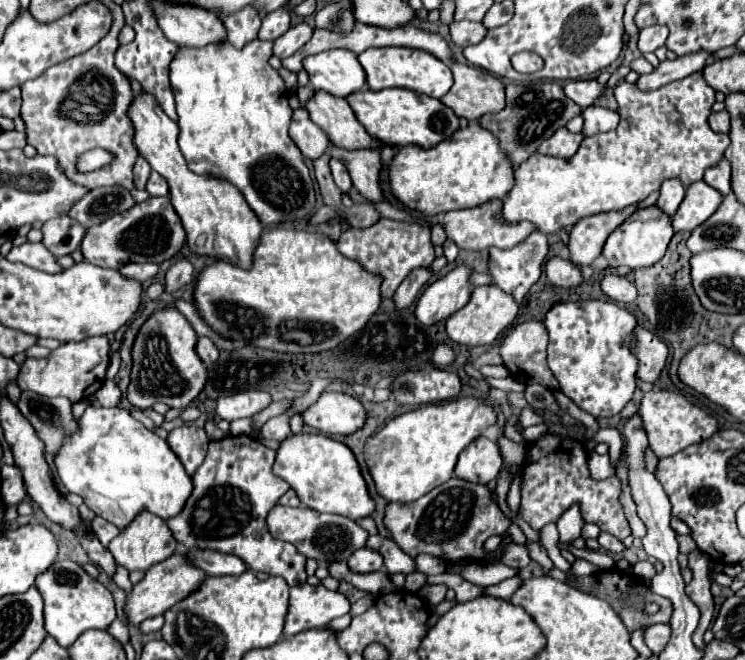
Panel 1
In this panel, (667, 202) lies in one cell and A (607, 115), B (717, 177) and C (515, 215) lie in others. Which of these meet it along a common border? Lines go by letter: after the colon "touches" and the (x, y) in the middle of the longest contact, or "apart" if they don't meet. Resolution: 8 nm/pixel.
A: apart
B: apart
C: touches (670, 179)

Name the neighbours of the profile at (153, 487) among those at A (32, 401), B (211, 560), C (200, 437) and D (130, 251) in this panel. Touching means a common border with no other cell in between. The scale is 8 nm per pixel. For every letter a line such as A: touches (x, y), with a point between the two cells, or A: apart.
A: touches (66, 438)
B: apart
C: touches (177, 457)
D: apart

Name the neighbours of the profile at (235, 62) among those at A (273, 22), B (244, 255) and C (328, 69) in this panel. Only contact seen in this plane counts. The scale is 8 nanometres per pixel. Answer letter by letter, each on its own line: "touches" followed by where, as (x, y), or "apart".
A: touches (265, 40)
B: touches (216, 177)
C: apart

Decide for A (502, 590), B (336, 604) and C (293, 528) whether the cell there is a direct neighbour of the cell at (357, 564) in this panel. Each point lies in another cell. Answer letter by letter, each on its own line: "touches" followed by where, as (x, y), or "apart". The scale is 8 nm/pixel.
A: apart
B: apart
C: touches (355, 551)

